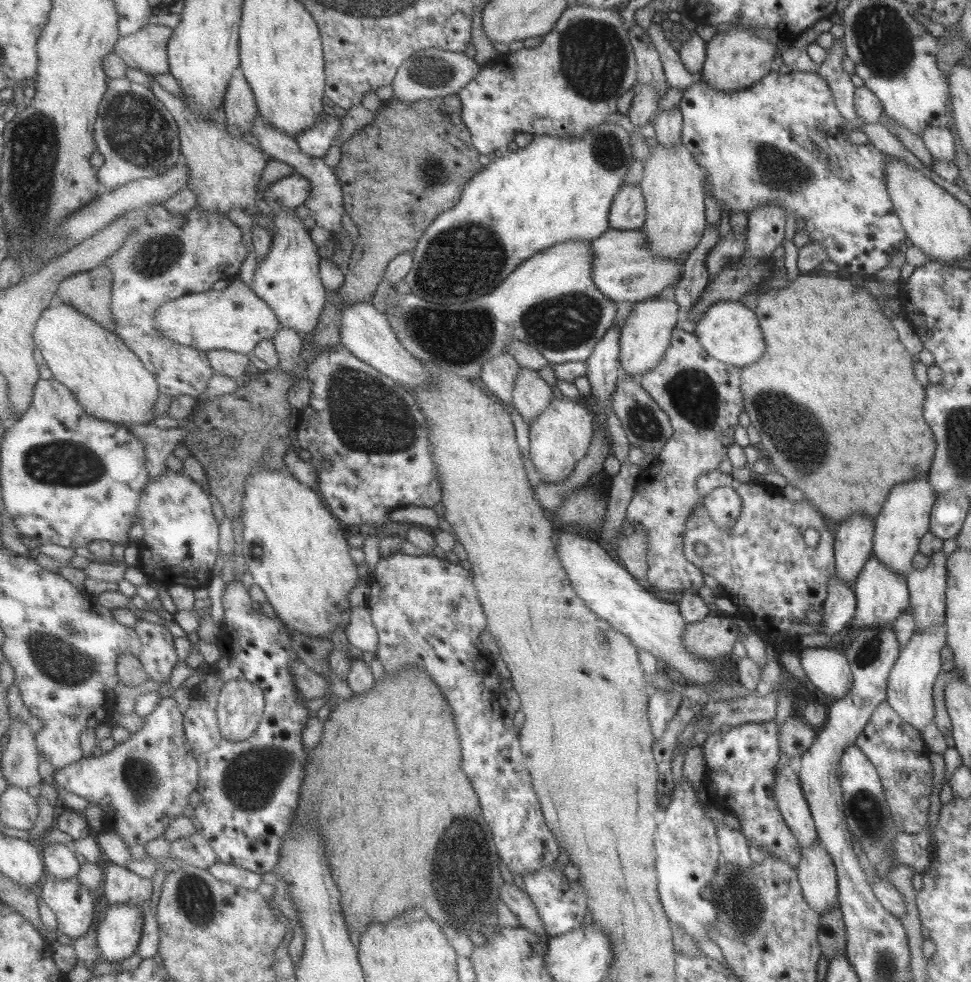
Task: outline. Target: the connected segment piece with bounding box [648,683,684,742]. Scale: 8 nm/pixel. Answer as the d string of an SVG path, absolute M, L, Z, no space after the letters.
M678 683L676 689L670 691L651 691L648 700L648 721L650 721L650 729L654 735L654 742L662 737L662 733L666 731L666 725L674 718L680 700L682 700L683 685Z

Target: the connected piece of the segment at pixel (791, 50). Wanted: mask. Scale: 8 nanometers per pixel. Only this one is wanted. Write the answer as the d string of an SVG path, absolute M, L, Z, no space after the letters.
M830 18L819 19L812 28L805 30L794 43L788 45L788 48L782 52L783 62L794 71L817 72L819 64L816 64L810 58L808 51L806 51L806 46L816 42L818 35L824 31L829 31L831 25Z

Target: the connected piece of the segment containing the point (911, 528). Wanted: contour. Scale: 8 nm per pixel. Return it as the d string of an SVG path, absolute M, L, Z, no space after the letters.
M928 475L894 486L880 514L874 519L872 557L876 555L882 564L900 575L907 575L912 571L912 562L919 551L920 539L930 530L930 514L937 497L928 481Z

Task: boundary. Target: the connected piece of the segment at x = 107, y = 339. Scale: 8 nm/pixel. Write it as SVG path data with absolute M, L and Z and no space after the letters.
M58 299L47 308L40 318L35 337L54 377L67 384L79 396L80 403L90 414L125 428L154 423L156 403L159 402L160 395L163 394L159 378L147 368L139 354L132 350L117 332L105 328L99 321L93 320L90 316L77 310L76 307Z

